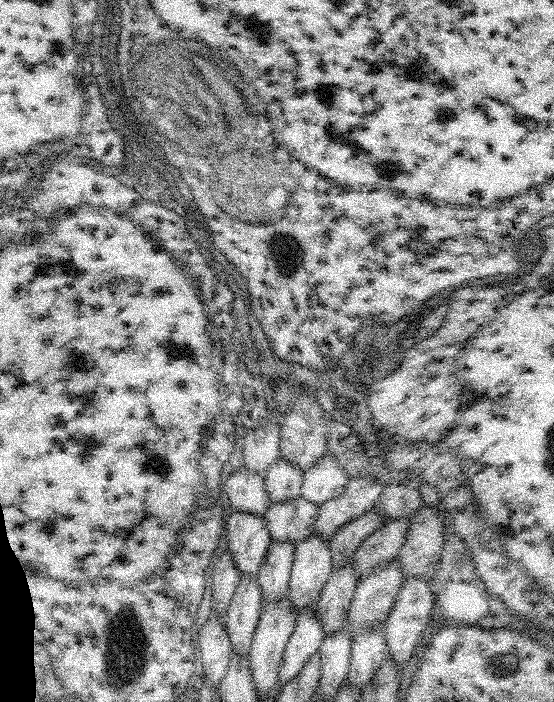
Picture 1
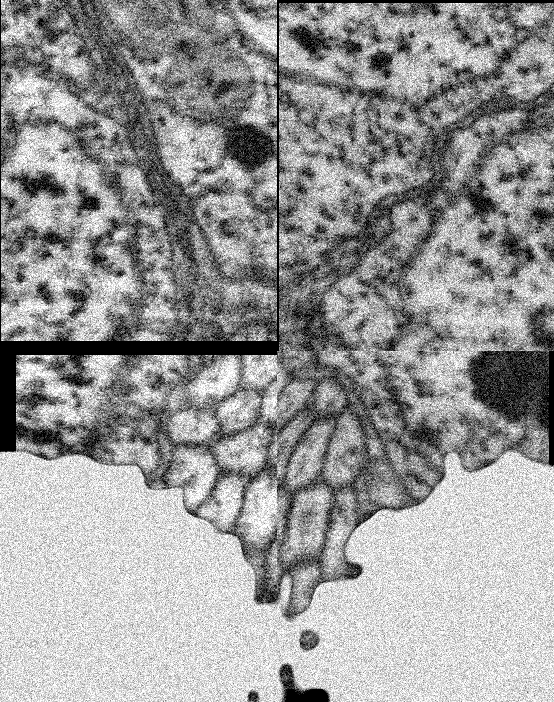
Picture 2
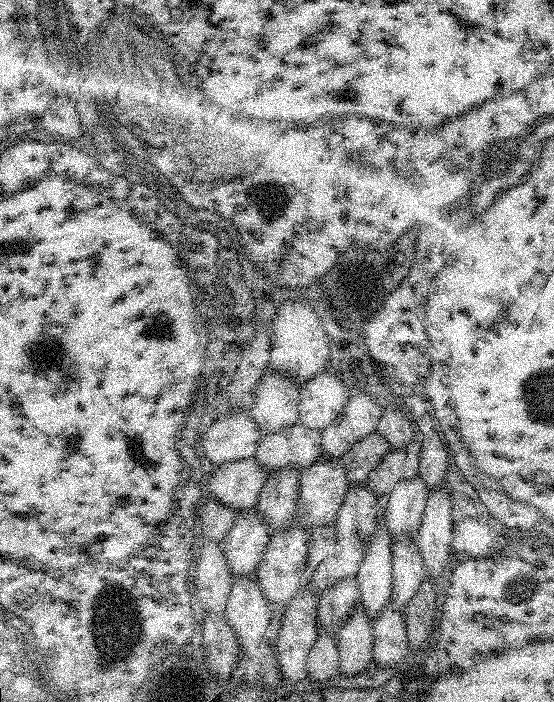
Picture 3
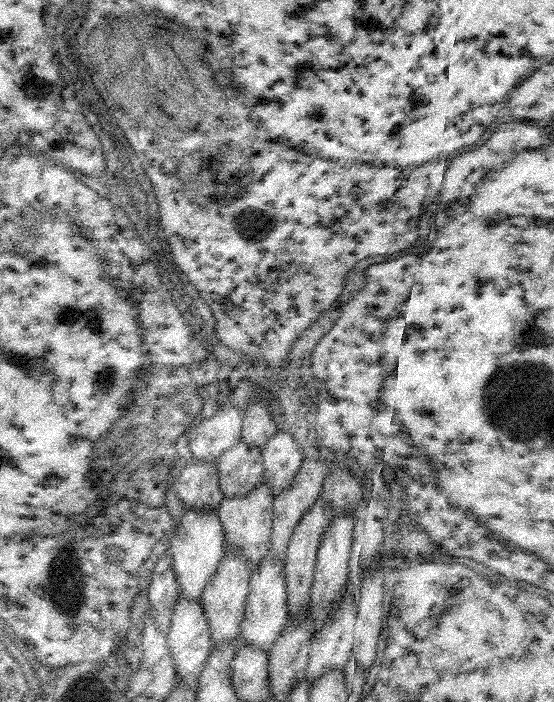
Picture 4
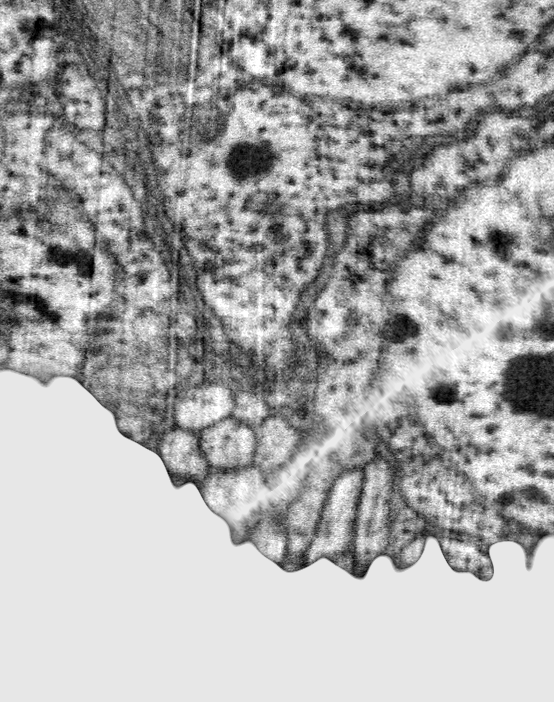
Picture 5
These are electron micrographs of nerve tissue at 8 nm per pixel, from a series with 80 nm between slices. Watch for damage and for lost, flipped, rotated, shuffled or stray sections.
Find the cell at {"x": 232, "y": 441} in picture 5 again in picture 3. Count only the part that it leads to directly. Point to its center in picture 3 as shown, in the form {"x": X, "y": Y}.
{"x": 277, "y": 401}

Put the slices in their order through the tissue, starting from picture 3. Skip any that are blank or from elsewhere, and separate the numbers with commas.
3, 1, 2, 4, 5

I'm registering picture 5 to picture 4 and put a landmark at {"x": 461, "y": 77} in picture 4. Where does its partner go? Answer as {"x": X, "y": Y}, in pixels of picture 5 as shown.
{"x": 437, "y": 57}

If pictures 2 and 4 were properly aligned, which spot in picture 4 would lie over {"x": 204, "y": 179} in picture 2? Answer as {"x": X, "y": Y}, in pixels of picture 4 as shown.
{"x": 208, "y": 260}

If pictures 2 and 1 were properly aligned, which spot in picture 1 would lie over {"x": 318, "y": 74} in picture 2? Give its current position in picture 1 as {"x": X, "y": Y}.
{"x": 355, "y": 174}

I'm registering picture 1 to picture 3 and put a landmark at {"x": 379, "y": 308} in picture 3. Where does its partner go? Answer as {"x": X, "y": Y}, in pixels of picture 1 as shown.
{"x": 398, "y": 372}

